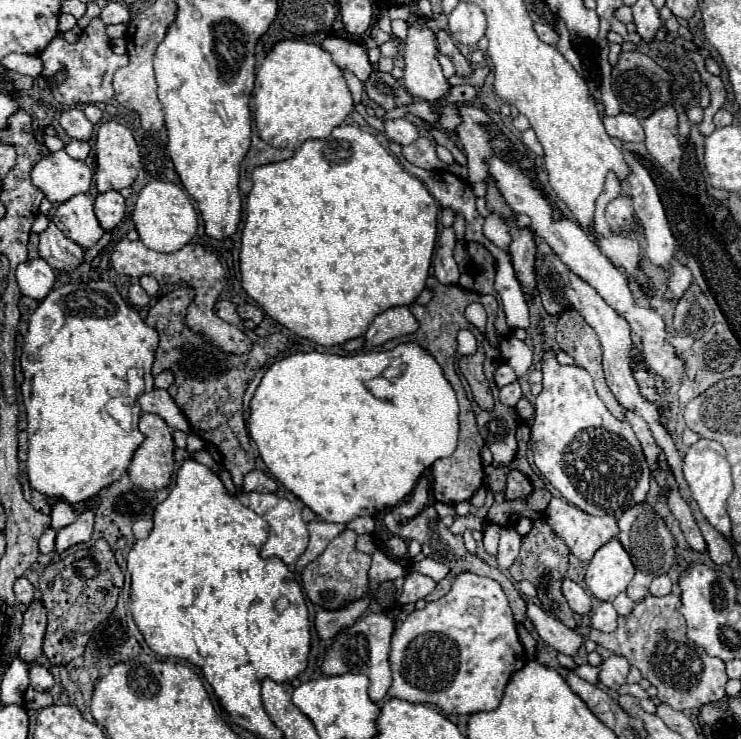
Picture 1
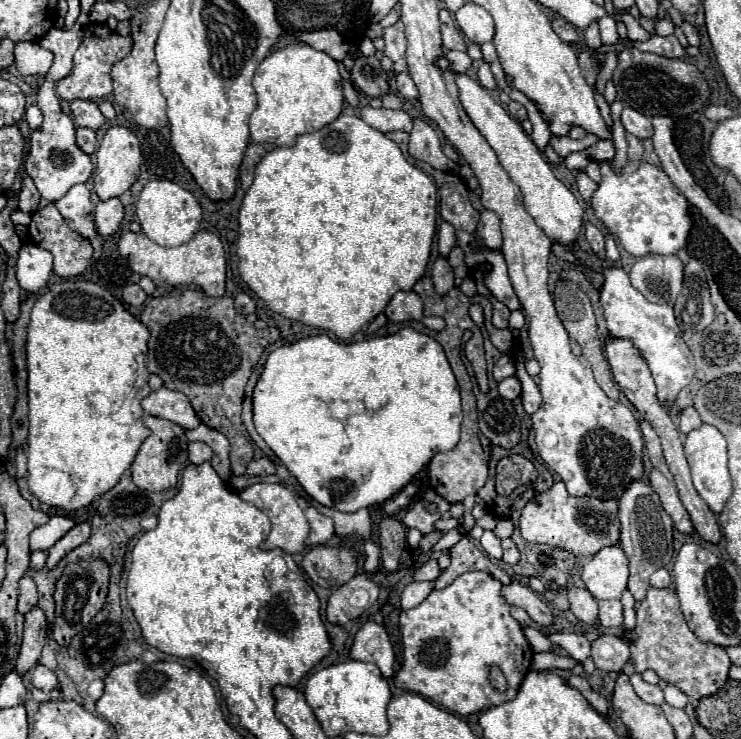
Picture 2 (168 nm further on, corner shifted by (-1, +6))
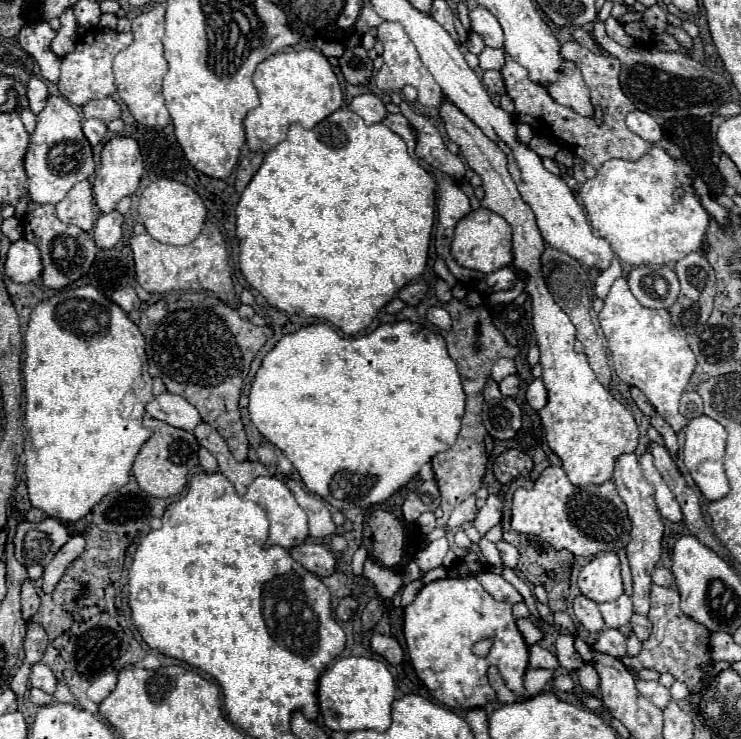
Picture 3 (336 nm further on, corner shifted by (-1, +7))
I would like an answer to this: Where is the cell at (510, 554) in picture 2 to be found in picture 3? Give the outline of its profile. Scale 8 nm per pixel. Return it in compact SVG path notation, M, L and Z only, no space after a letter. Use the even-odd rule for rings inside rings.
M504 539L500 541L500 543L496 543L496 547L498 547L498 551L500 551L500 555L502 555L502 563L506 565L506 567L516 567L516 563L518 563L518 549L514 547L514 545L510 545L510 543L506 543Z

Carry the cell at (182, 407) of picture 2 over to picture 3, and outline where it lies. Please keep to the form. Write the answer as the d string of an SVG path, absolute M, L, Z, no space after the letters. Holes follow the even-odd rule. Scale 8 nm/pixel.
M162 393L154 401L150 401L146 405L146 413L154 419L166 421L172 427L180 427L186 431L192 431L202 421L194 405L190 405L184 397L172 393Z

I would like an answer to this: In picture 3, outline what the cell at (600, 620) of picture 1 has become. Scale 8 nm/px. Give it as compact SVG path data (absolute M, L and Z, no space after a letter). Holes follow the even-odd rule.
M620 595L616 601L612 603L600 603L600 613L604 617L606 627L624 627L630 623L632 617L632 601L628 595Z

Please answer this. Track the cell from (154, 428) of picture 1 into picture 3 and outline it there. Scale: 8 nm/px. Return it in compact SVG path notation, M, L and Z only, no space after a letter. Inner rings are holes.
M146 417L144 427L152 429L154 435L142 445L140 453L136 455L132 475L136 477L138 485L154 497L174 497L184 491L188 483L188 473L198 465L198 441L190 431L176 429L168 423L160 423L158 419Z

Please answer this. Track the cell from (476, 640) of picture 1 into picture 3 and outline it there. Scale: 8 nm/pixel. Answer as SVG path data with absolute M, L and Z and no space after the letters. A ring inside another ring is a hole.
M446 577L424 585L404 609L404 637L418 679L434 699L450 709L470 711L498 701L496 691L486 679L490 665L498 667L514 695L526 695L524 673L528 669L528 645L516 627L512 605L492 599L476 577ZM482 639L492 639L486 657L472 653L472 645Z

